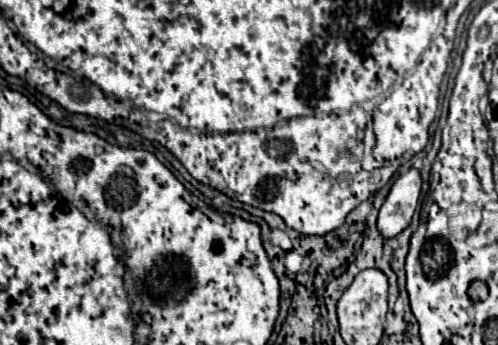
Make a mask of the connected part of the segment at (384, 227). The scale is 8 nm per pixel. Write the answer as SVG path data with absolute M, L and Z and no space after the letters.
M411 167L405 175L399 175L395 179L377 219L377 229L383 237L391 239L409 225L417 207L419 193L421 193L421 173L417 167Z

